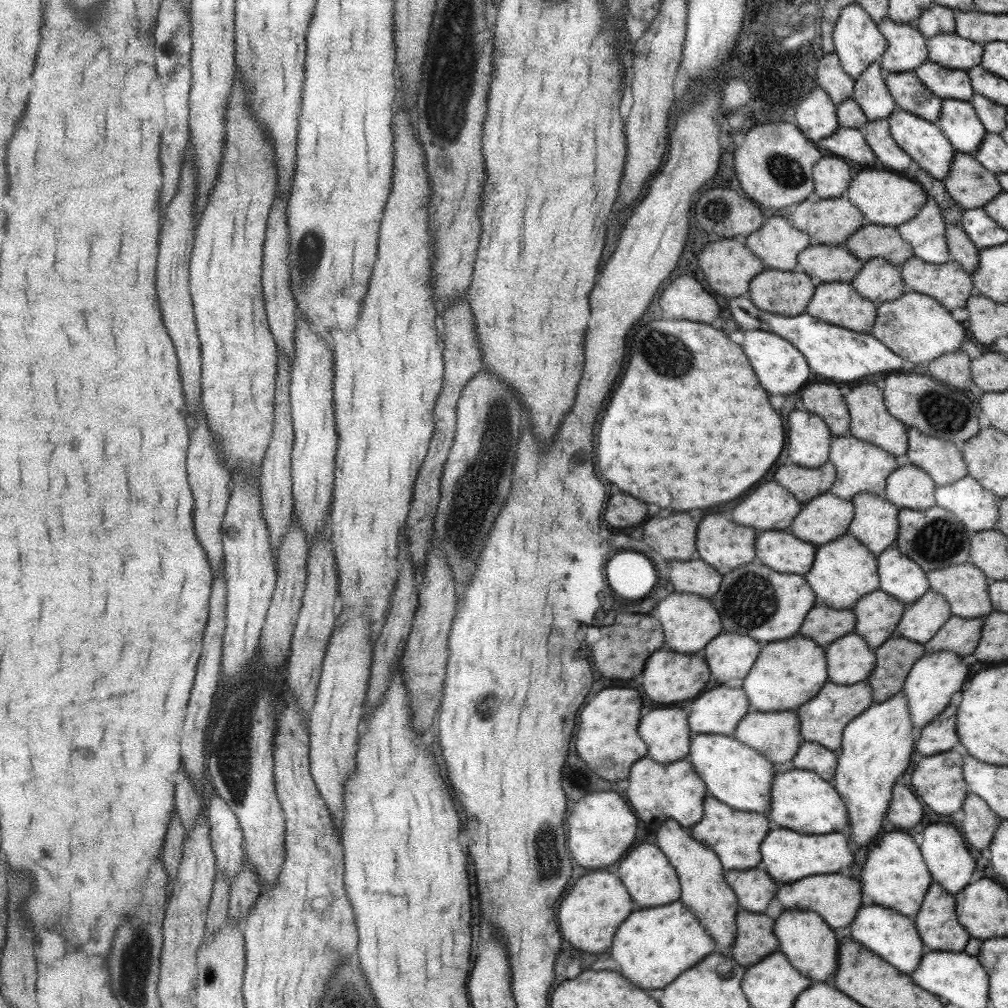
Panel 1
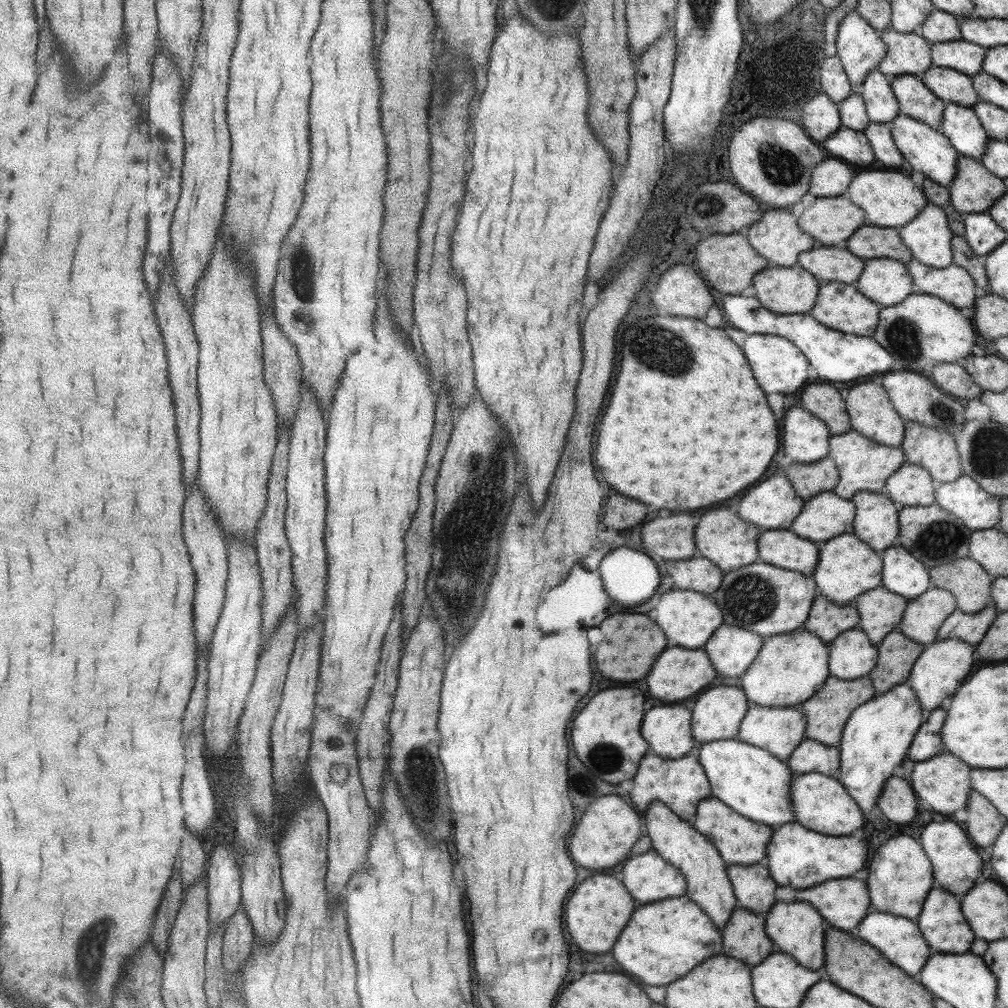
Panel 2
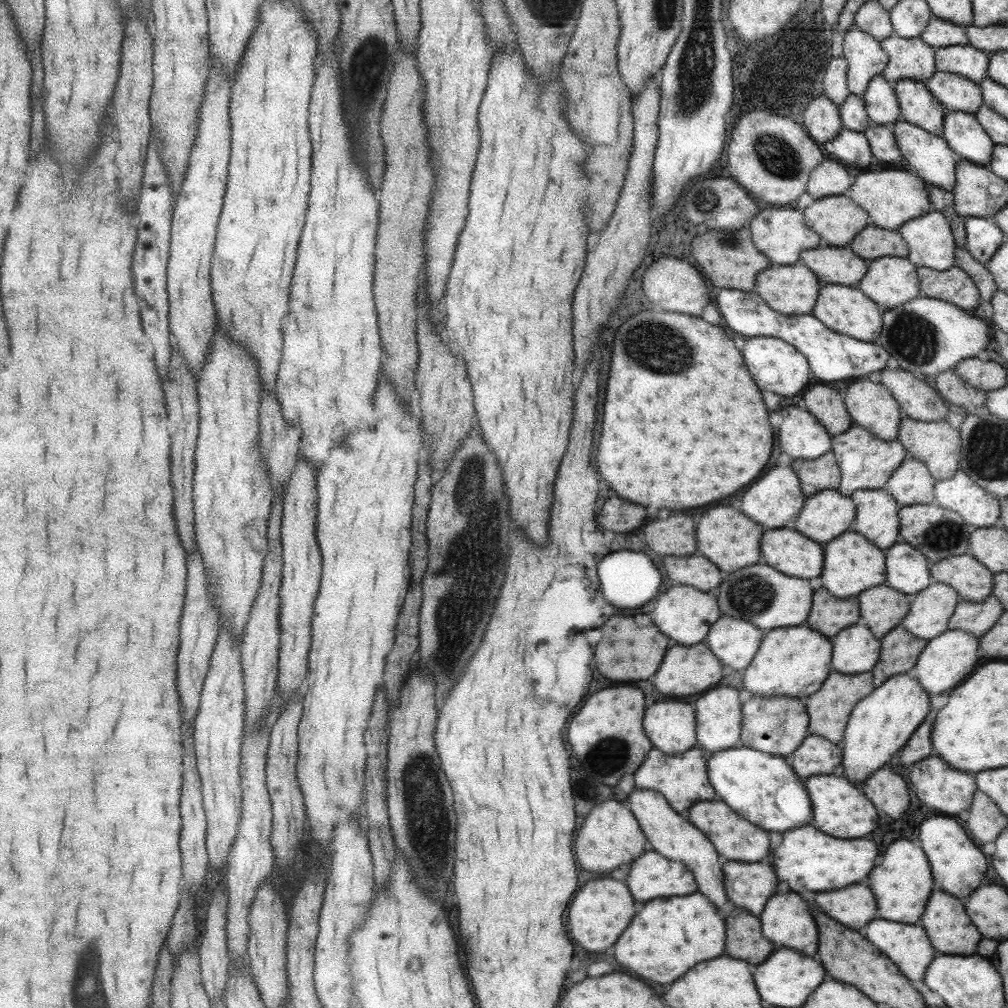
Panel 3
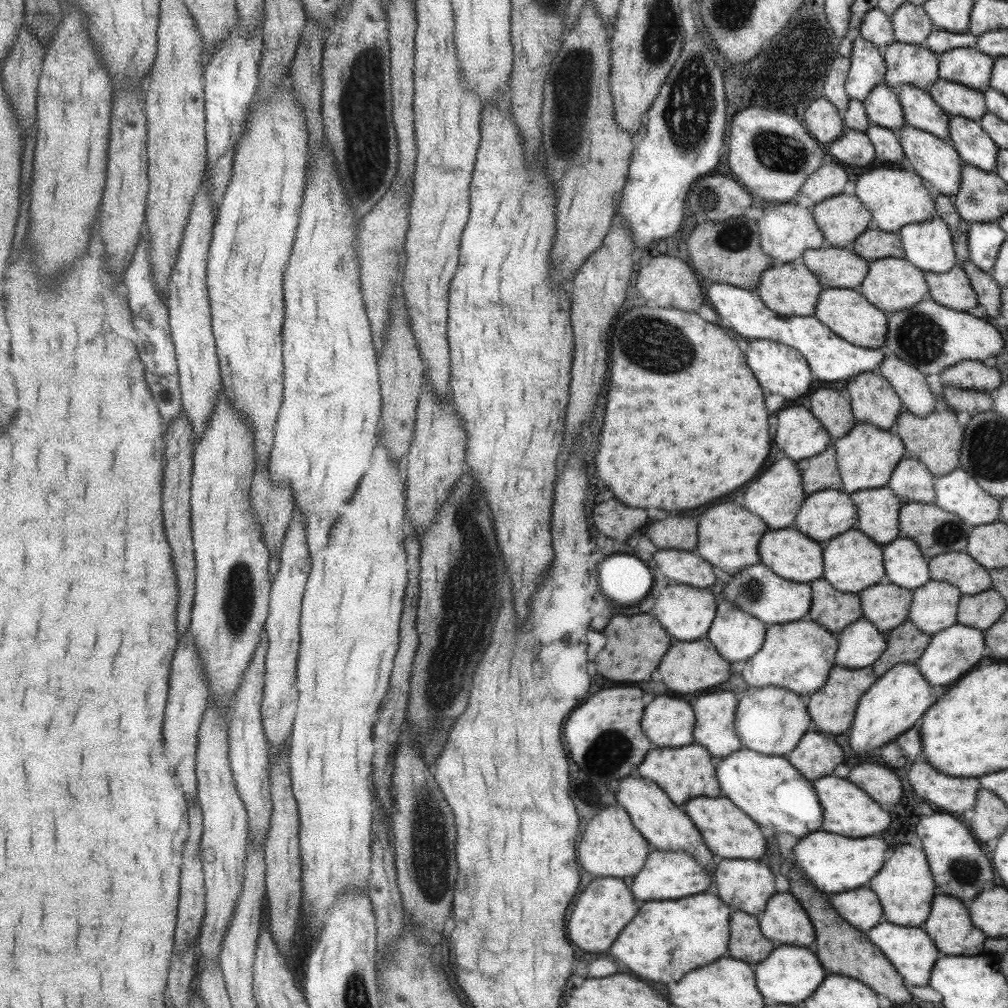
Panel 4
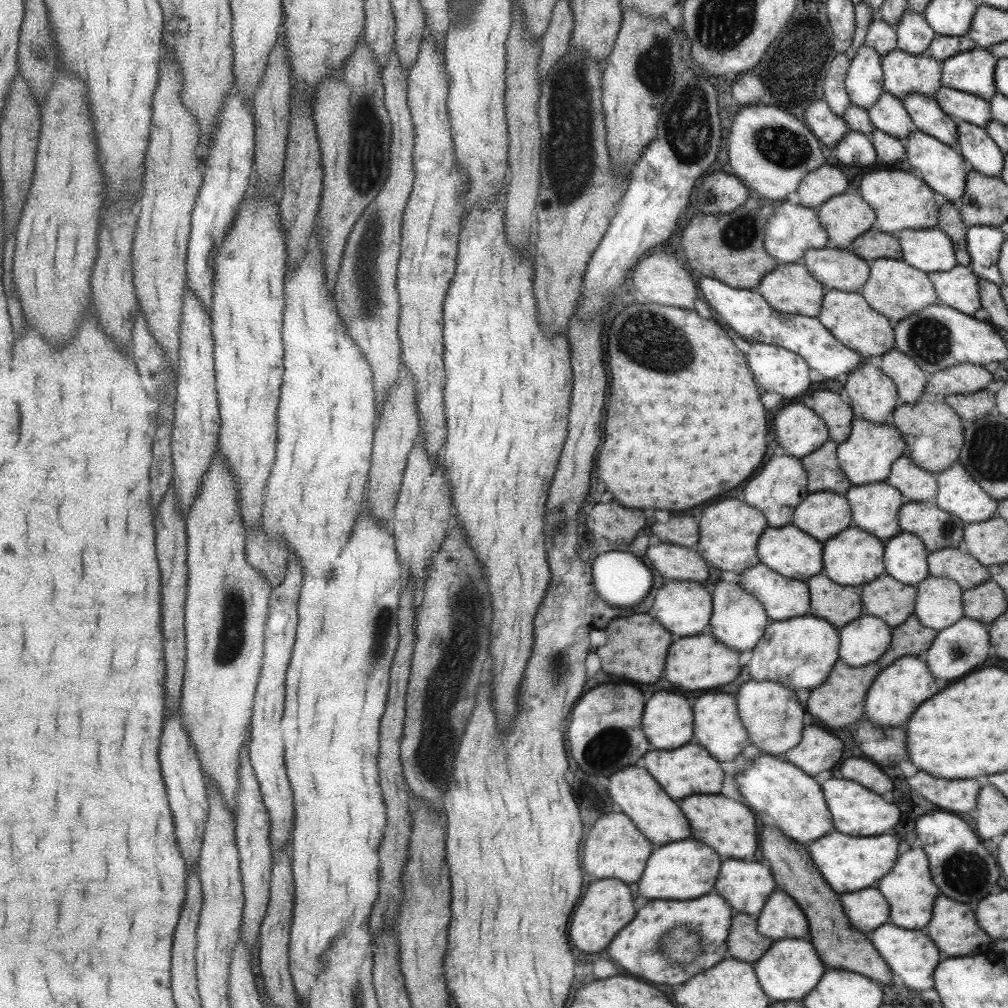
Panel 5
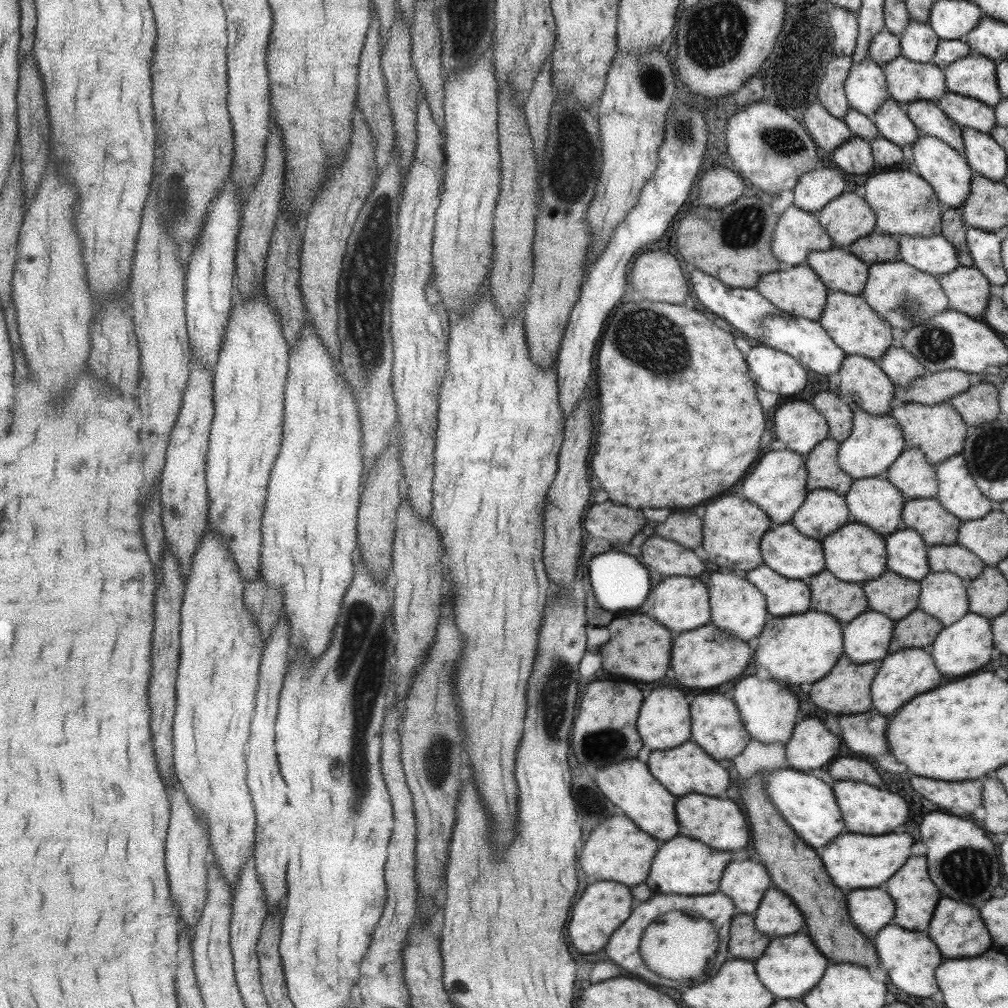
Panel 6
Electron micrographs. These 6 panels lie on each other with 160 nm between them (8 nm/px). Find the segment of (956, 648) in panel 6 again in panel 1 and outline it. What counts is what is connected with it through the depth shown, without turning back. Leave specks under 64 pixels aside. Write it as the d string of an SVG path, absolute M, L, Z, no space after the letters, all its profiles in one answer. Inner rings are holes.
M938 650L931 654L923 653L913 663L901 692L907 698L910 719L916 732L947 706L949 696L953 692L957 692L959 686L963 684L963 680L967 678L967 674L969 674L967 666L969 665L963 663L962 656L955 654L952 650Z

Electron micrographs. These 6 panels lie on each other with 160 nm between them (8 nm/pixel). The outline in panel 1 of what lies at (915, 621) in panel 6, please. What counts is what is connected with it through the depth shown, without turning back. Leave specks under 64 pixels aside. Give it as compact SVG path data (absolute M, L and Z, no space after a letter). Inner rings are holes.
M890 636L873 651L876 663L865 682L872 689L872 702L879 704L903 689L910 668L924 653L924 645Z

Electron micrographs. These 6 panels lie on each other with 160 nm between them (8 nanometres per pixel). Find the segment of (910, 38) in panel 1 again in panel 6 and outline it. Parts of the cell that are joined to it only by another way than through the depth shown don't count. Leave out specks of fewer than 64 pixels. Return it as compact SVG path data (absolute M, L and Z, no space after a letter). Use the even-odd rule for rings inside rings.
M899 55L881 67L889 98L902 106L915 100L936 102L947 91L944 71L931 62L919 64Z

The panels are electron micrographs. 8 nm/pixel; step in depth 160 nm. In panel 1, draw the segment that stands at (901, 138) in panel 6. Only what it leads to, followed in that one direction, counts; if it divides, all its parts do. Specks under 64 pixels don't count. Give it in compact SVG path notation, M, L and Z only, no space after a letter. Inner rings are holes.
M878 61L872 62L854 79L851 98L859 105L868 121L886 119L897 109L884 81Z

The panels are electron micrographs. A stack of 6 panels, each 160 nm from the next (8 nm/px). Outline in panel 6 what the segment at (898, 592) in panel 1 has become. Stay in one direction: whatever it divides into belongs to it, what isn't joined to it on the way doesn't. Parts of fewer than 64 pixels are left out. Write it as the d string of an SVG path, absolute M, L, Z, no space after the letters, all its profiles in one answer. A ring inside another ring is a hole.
M901 527L884 536L886 568L903 578L919 582L929 571L925 544L912 528Z

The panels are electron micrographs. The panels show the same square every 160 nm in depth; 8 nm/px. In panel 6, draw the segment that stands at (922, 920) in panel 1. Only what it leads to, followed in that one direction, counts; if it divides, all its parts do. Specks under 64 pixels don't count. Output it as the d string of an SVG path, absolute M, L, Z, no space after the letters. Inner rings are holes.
M941 898L937 902L937 908L933 912L933 918L929 922L929 928L927 928L927 936L937 944L939 952L947 958L965 958L965 956L977 956L981 952L985 952L989 946L991 946L991 938L985 930L985 924L979 916L979 910L969 906L969 904L963 904L963 902L955 902L951 898ZM973 942L973 944L971 944ZM965 944L971 944L973 948L971 950L965 950L969 946Z

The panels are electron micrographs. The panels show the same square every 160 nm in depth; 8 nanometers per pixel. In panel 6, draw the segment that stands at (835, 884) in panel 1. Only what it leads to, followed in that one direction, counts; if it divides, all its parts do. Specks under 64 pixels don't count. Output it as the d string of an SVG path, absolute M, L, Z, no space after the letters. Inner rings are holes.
M867 888L847 892L847 910L858 931L871 939L891 922L895 906L883 890Z

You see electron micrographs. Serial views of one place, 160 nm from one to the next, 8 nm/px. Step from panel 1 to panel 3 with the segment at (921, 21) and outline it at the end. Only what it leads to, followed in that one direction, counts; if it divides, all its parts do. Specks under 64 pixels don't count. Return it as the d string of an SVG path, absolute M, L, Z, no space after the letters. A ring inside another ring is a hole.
M937 17L929 19L927 26L918 37L934 49L968 44L964 27L955 26L948 20L941 20Z

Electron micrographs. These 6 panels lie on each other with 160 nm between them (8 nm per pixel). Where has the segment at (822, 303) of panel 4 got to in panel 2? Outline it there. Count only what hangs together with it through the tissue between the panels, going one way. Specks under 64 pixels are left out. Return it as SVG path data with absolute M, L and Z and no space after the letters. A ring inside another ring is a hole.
M839 281L823 282L818 290L815 304L808 312L817 322L827 328L839 330L844 334L855 336L871 336L875 332L878 323L879 307L865 298L853 284L845 284Z

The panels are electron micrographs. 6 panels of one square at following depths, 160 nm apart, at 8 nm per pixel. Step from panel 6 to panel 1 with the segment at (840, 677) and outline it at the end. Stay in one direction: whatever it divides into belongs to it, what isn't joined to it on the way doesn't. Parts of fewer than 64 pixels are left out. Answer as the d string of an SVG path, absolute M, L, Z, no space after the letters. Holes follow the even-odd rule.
M865 681L853 685L825 682L825 685L819 689L819 692L811 700L794 710L800 722L802 741L820 744L837 753L842 740L843 727L872 703L872 689Z

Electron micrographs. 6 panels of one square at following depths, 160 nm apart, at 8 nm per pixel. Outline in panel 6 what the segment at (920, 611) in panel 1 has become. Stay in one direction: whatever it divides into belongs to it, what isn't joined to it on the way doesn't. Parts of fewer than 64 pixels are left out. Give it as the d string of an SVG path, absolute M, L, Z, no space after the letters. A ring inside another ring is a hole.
M929 571L919 582L918 608L935 617L944 627L957 622L969 612L965 583L956 574Z

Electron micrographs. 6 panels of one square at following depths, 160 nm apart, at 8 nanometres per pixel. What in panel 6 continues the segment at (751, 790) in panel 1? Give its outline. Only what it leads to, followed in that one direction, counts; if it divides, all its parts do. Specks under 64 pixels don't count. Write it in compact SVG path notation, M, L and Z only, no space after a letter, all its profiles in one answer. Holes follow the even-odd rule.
M793 767L765 771L765 774L764 787L770 801L775 805L775 810L780 813L795 834L812 849L819 849L829 844L835 836L839 836L845 830L833 790L823 780Z

